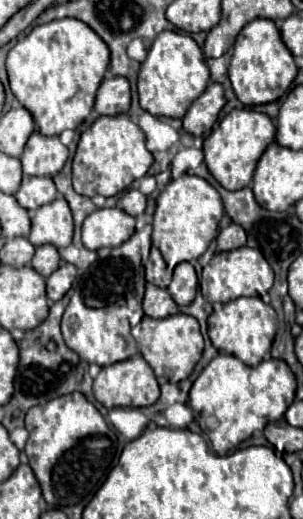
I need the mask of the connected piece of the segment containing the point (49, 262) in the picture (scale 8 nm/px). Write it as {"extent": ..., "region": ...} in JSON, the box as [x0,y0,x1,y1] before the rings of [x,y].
{"extent":[32,245,60,277],"region":[[[42,245],[36,249],[36,255],[32,259],[32,267],[42,275],[48,277],[52,275],[60,265],[60,255],[54,245]]]}

